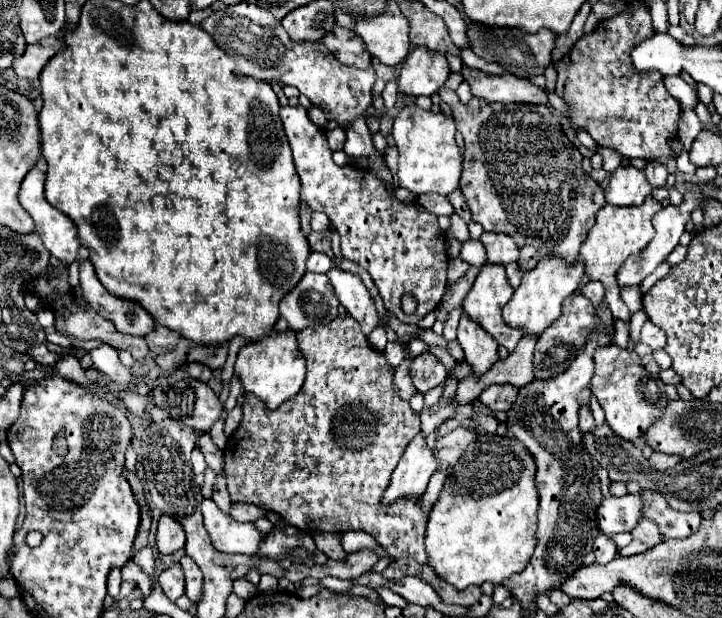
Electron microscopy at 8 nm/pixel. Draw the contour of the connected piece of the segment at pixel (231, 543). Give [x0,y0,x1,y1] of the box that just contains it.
[202,500,268,556]

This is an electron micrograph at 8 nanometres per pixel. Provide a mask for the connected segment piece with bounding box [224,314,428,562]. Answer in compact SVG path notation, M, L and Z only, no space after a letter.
M342 314L336 316L332 322L316 326L316 328L304 328L300 332L296 332L298 338L298 348L306 358L306 380L304 386L300 388L300 392L290 400L280 404L280 408L270 410L264 406L264 402L252 394L244 396L244 416L242 422L238 426L238 430L232 434L232 438L228 438L228 444L224 448L224 476L228 480L228 492L232 502L248 502L254 504L258 508L264 508L266 512L276 512L286 524L298 528L300 532L308 532L308 534L318 534L318 532L336 532L336 534L344 534L348 530L364 530L368 534L372 534L382 548L386 548L386 552L396 560L396 558L414 558L418 562L428 562L428 554L424 550L424 532L426 532L426 524L428 524L428 516L422 510L422 496L420 498L400 498L398 502L394 502L392 506L384 506L382 504L382 494L386 492L388 484L390 484L390 474L396 468L400 454L404 452L406 444L420 432L420 414L414 412L410 408L410 404L406 404L396 388L394 388L394 368L388 364L388 360L384 358L384 354L380 350L376 350L368 338L364 336L360 324L356 324L356 320L352 320L352 316Z

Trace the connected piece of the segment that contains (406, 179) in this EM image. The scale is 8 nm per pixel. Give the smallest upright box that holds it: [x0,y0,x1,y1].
[392,106,462,196]

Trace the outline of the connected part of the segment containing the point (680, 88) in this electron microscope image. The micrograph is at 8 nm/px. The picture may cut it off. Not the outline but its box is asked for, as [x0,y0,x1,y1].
[664,76,698,110]

